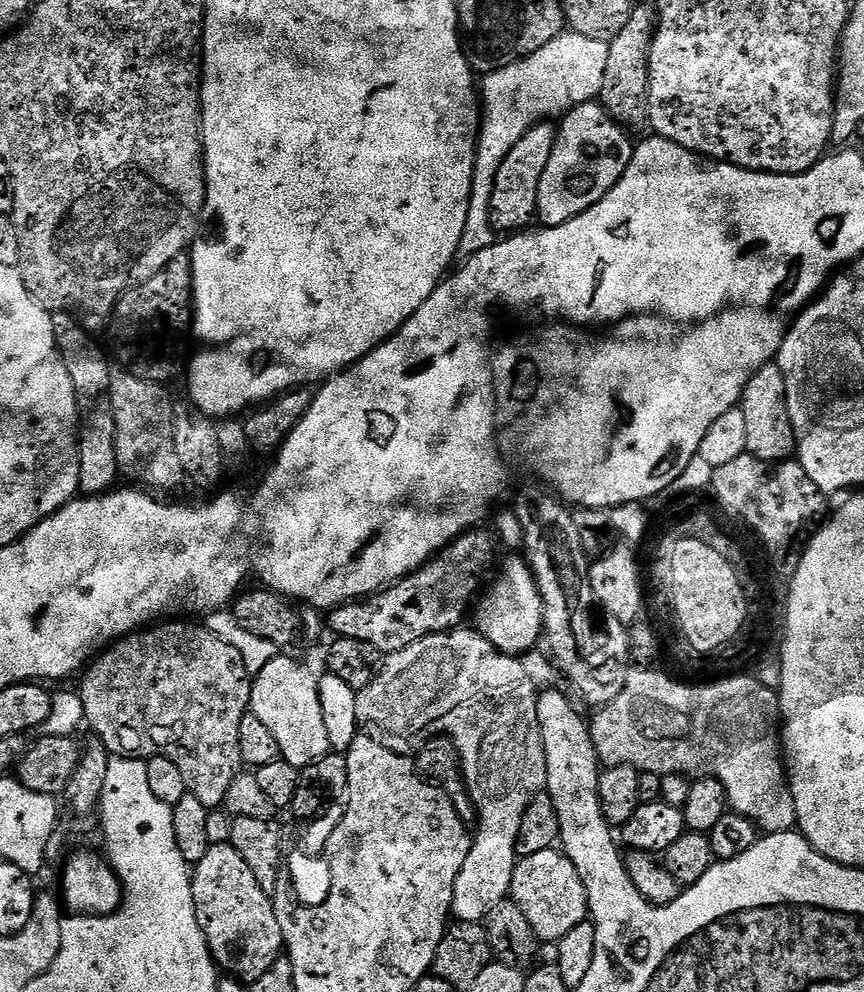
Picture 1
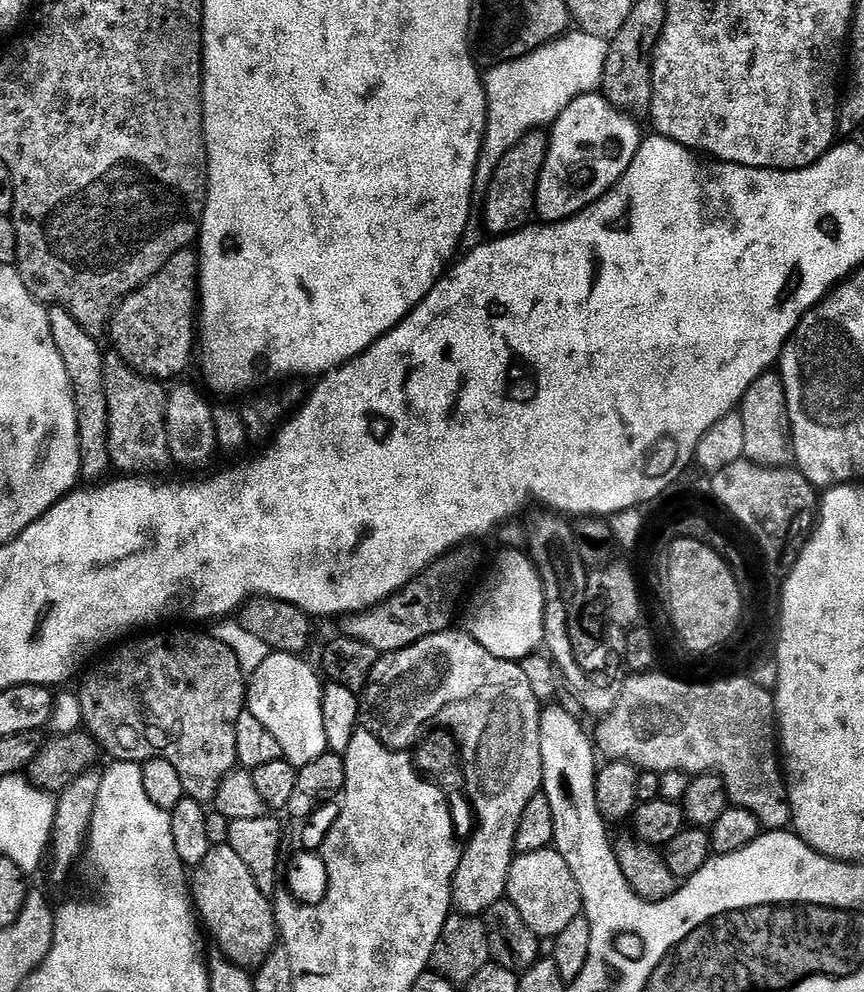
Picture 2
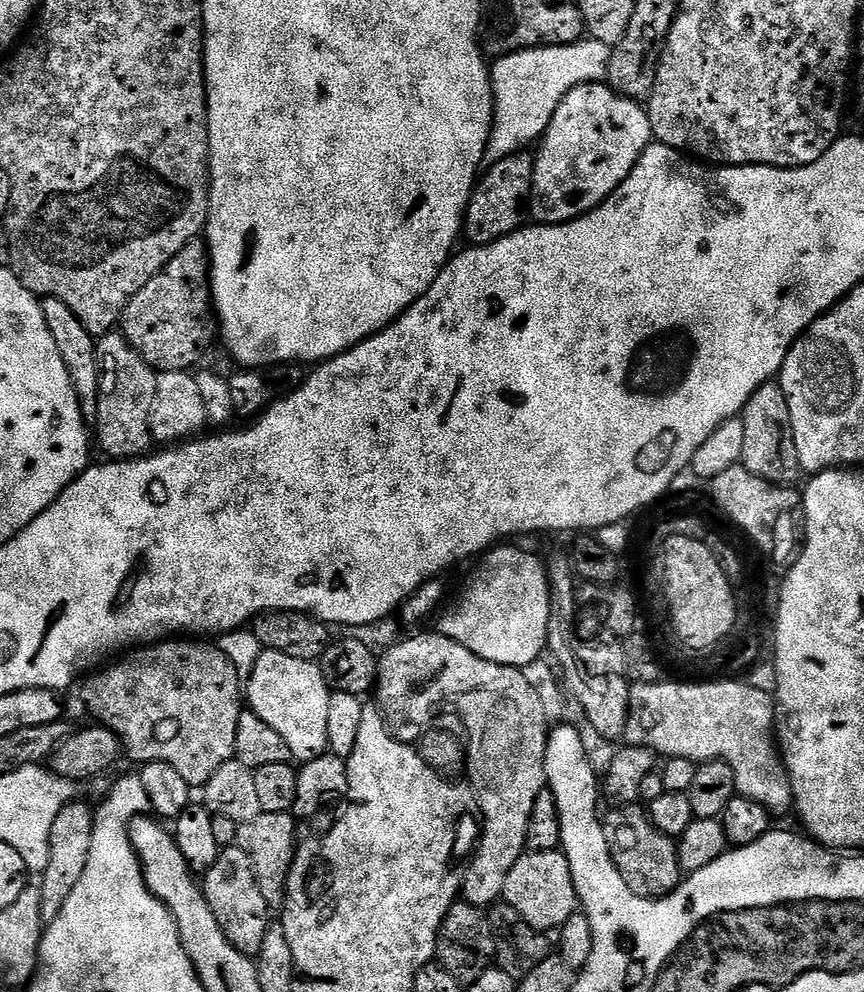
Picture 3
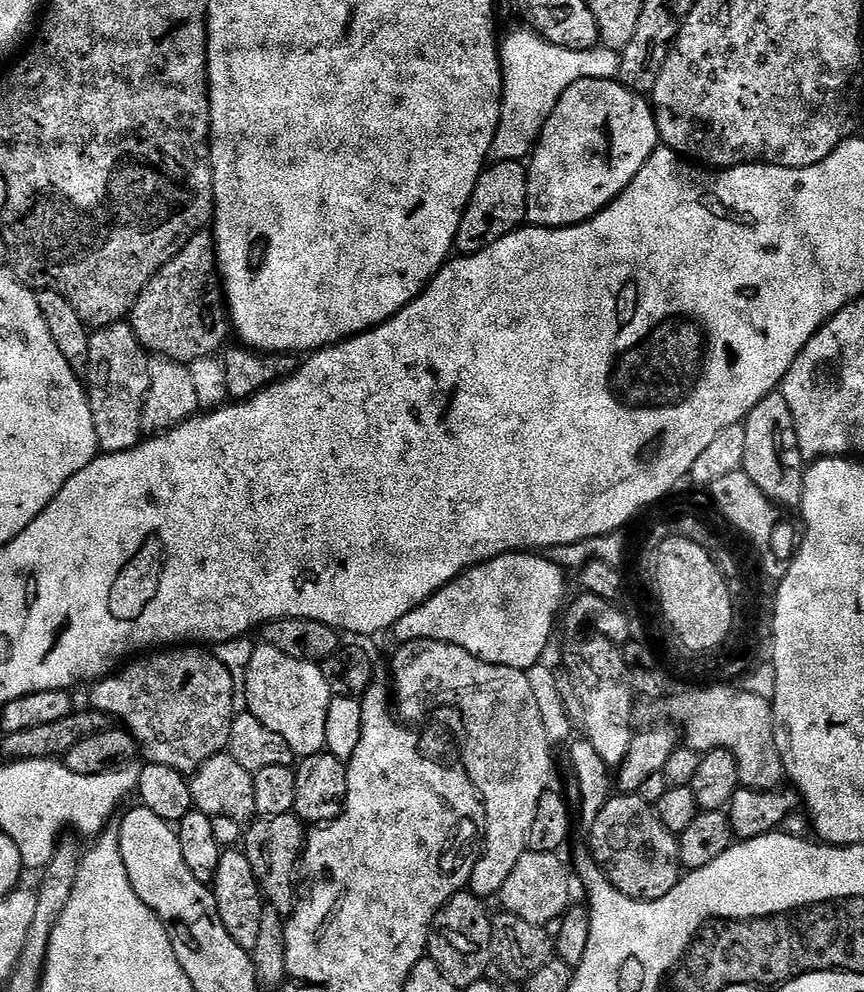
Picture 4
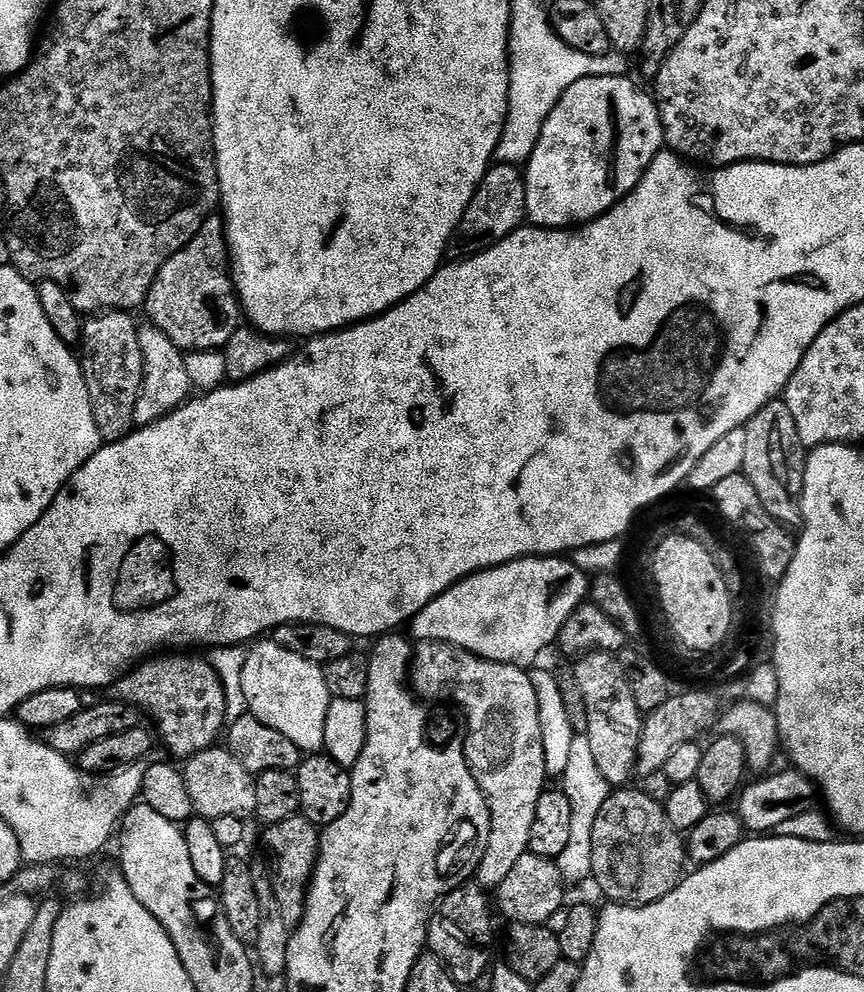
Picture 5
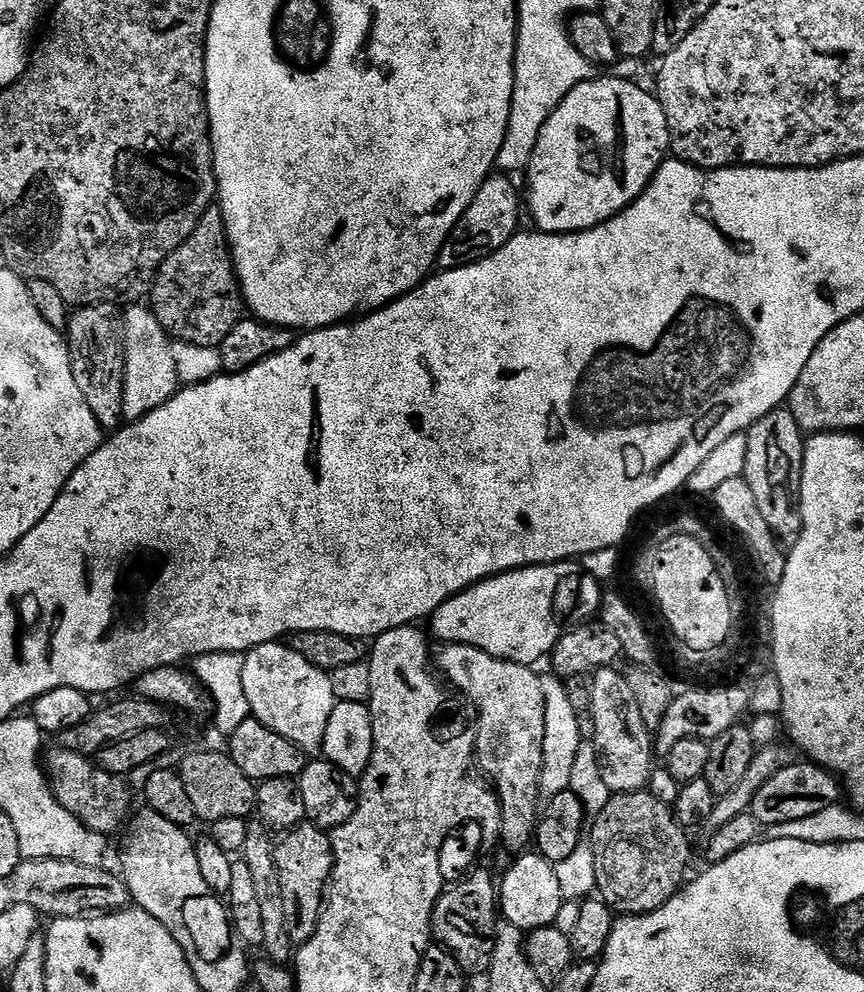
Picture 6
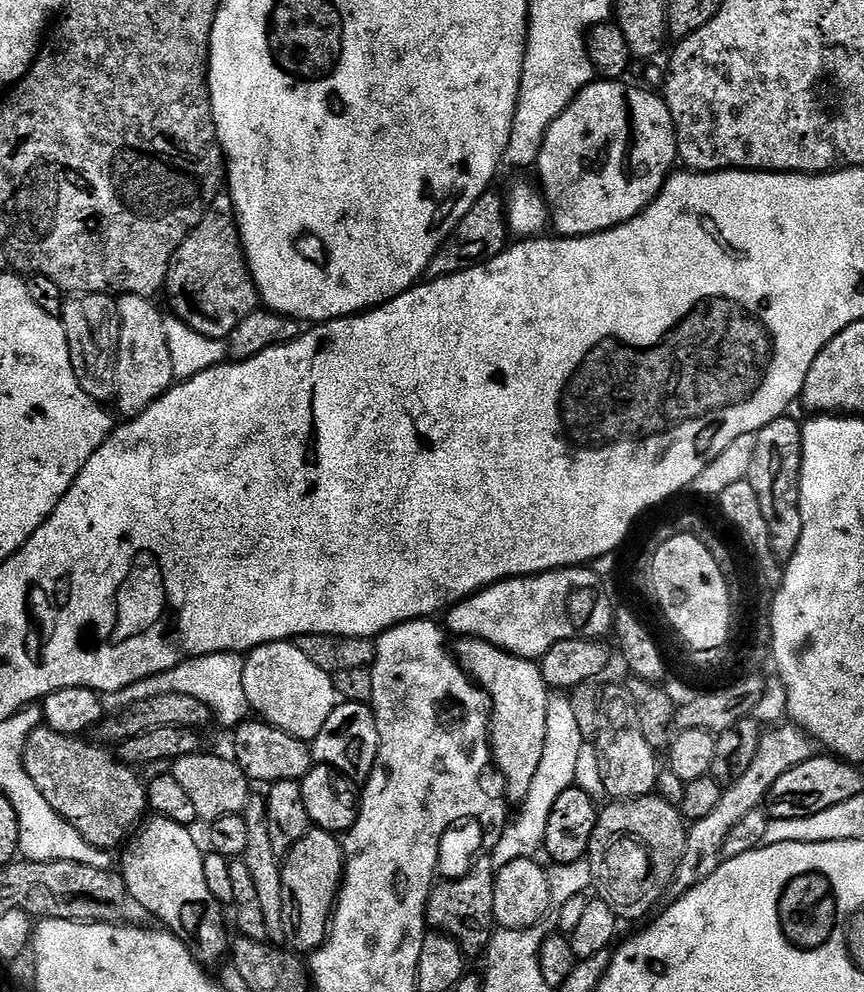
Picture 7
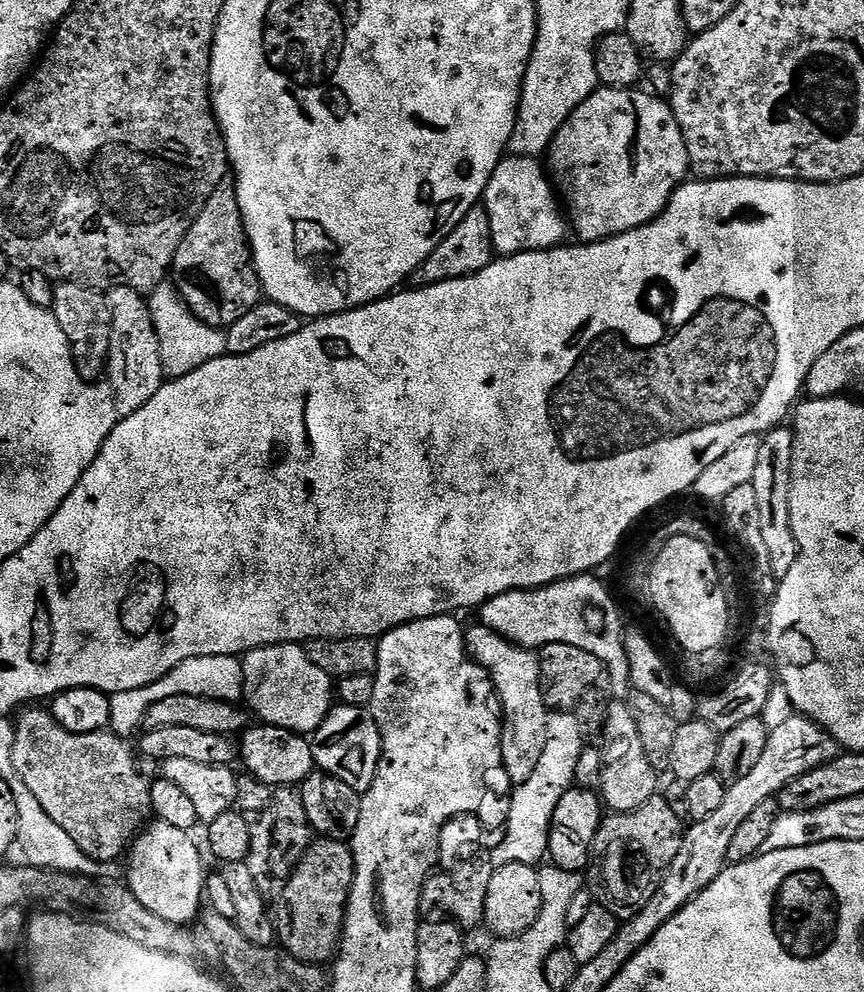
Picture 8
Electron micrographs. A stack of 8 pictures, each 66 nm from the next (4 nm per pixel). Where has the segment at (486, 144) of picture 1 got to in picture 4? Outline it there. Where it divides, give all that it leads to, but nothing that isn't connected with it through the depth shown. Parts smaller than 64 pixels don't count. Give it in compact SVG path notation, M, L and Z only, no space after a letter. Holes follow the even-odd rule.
M527 26L503 37L500 44L500 69L504 75L504 101L500 125L494 134L490 153L493 161L527 161L540 138L544 123L552 117L562 94L579 80L616 80L620 75L620 52L597 46L588 52L575 52L554 46Z

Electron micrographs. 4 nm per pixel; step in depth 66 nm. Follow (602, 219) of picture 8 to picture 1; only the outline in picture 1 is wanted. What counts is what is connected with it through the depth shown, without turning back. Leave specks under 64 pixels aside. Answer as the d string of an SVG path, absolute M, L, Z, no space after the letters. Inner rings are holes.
M599 102L580 104L561 120L564 121L559 121L556 145L550 154L550 162L546 162L542 170L542 182L538 182L536 214L539 223L550 228L575 216L581 216L587 208L599 202L620 181L626 166L630 166L634 151L634 140L627 136L629 133L625 125L618 122Z

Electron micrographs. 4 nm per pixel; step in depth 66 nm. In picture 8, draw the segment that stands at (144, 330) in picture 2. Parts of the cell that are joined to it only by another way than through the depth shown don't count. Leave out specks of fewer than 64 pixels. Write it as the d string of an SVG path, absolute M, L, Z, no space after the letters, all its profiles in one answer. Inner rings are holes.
M231 179L224 180L218 190L210 194L206 206L202 206L186 238L182 238L182 246L178 246L178 254L174 254L170 280L185 306L211 328L227 330L234 326L234 322L238 322L238 318L243 318L250 310L254 310L254 306L261 304L260 279L256 267L252 265L252 248L248 244L242 210L236 197L236 186Z

